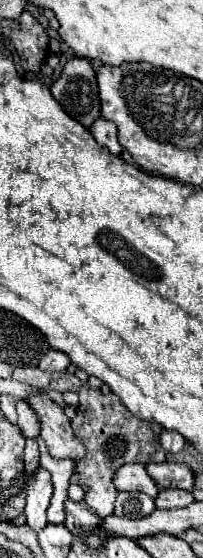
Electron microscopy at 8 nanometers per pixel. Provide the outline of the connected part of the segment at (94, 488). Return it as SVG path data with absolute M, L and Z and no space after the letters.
M83 387L79 391L79 407L77 407L75 419L71 421L71 427L73 427L75 435L87 447L85 459L75 463L79 481L87 487L85 503L101 519L105 519L107 515L113 513L113 503L117 497L117 489L113 487L113 473L121 465L125 465L125 463L143 463L145 465L145 463L165 461L165 451L159 443L159 435L161 435L163 427L159 423L155 425L155 421L141 421L141 419L133 417L127 411L127 407L123 407L119 397L115 397L113 393L103 395L99 389Z

